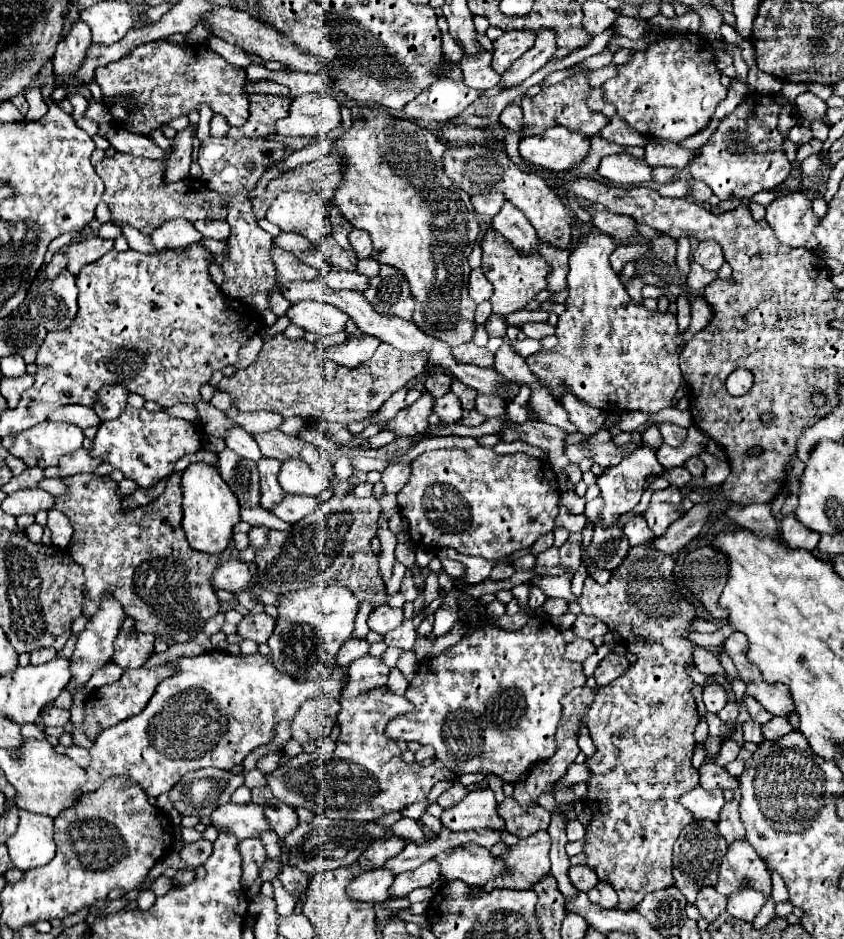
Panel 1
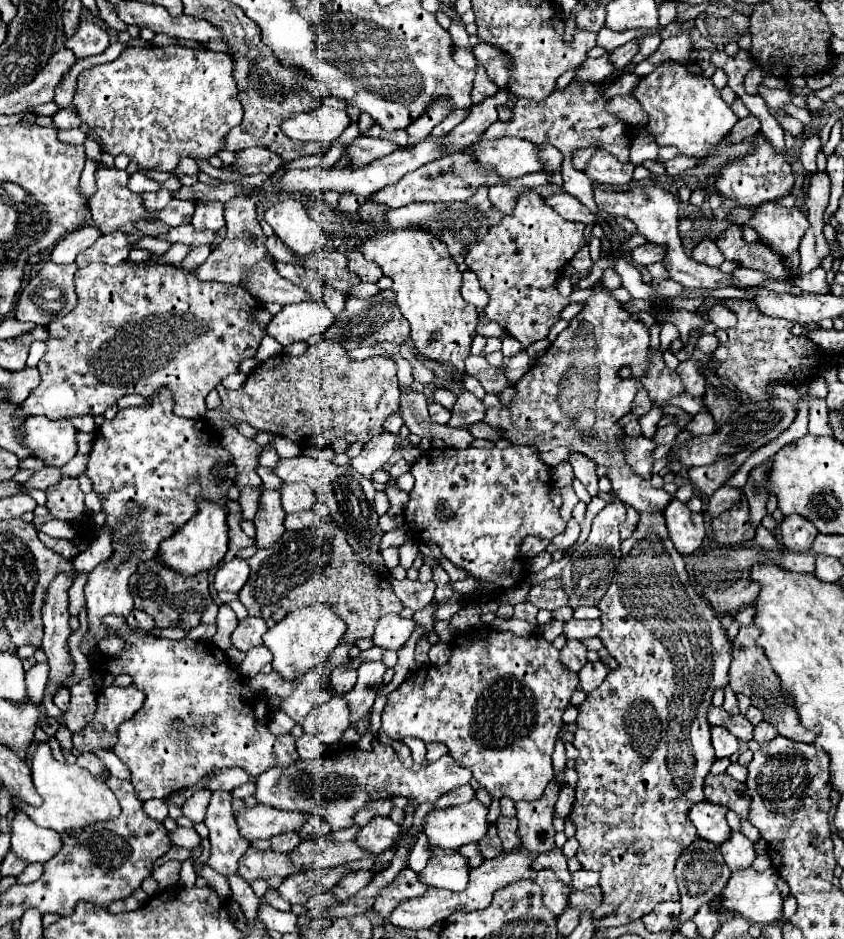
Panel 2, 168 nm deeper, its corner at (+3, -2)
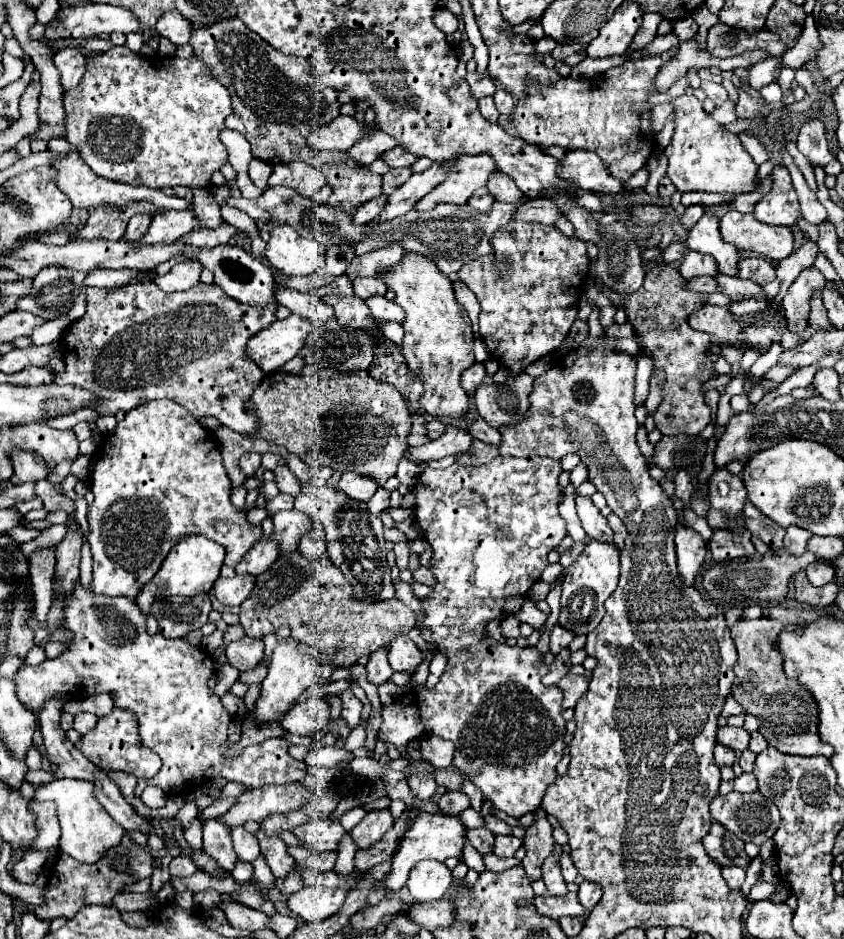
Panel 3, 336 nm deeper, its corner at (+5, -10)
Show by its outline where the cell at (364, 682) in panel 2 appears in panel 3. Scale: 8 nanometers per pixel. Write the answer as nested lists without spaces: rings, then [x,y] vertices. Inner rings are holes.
[[[380,647],[378,651],[374,651],[366,663],[366,671],[368,671],[368,681],[374,685],[382,685],[390,679],[392,675],[392,667],[388,665],[388,649]]]

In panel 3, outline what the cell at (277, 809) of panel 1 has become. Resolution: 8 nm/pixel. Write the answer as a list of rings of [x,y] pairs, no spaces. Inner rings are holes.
[[[261,828],[256,832],[256,837],[274,879],[284,879],[294,869],[294,859],[286,853],[286,845],[278,837],[266,835]]]

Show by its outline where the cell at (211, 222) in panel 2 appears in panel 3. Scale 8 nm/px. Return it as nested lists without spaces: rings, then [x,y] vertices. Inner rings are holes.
[[[126,45],[112,47],[104,53],[94,53],[86,57],[86,73],[74,91],[64,95],[66,111],[66,139],[90,165],[90,169],[110,181],[128,185],[146,185],[154,189],[186,185],[194,187],[194,213],[202,227],[218,227],[222,223],[220,207],[212,197],[210,177],[226,161],[228,153],[220,141],[220,131],[224,129],[224,119],[230,115],[230,95],[222,87],[202,61],[196,57],[178,59],[154,55],[144,59],[132,53]]]

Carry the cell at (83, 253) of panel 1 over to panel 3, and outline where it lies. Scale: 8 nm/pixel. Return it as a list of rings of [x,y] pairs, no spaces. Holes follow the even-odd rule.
[[[192,209],[186,211],[168,211],[154,215],[148,233],[134,245],[150,245],[150,243],[172,243],[182,235],[188,235],[198,227],[198,219]]]

